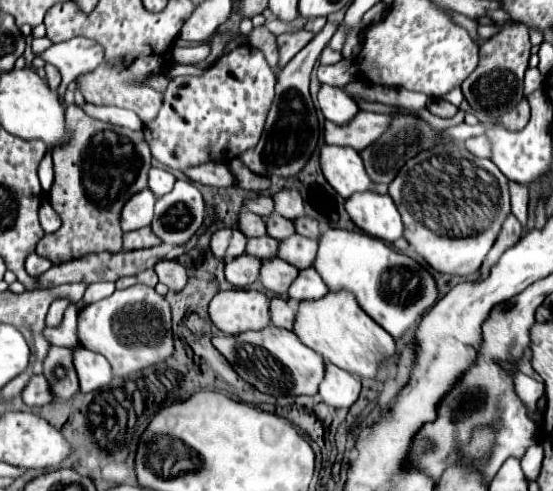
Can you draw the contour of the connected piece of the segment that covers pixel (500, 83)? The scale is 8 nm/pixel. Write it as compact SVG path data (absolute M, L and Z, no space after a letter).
M505 23L501 33L497 33L479 47L479 65L461 85L463 95L473 111L497 119L501 113L511 111L515 103L519 103L519 99L523 99L523 75L529 65L529 49L531 41L527 27L513 27L511 23Z

